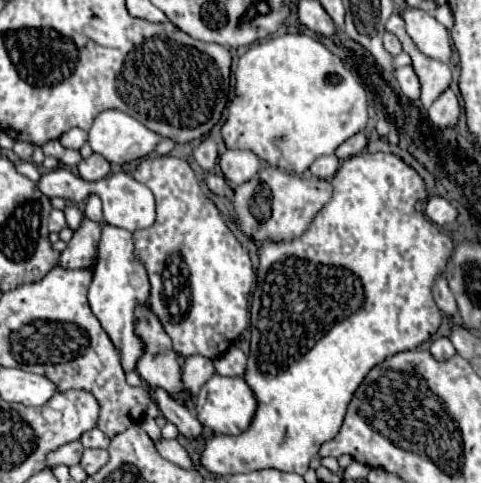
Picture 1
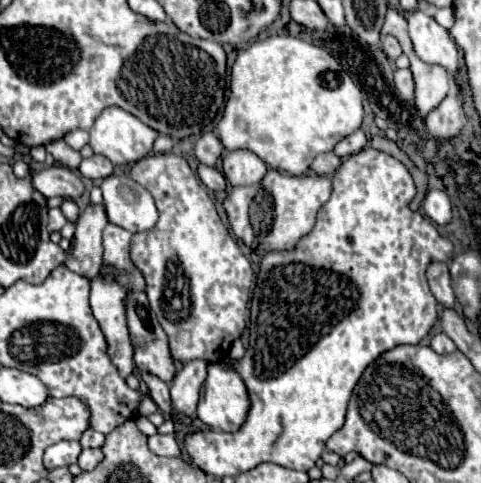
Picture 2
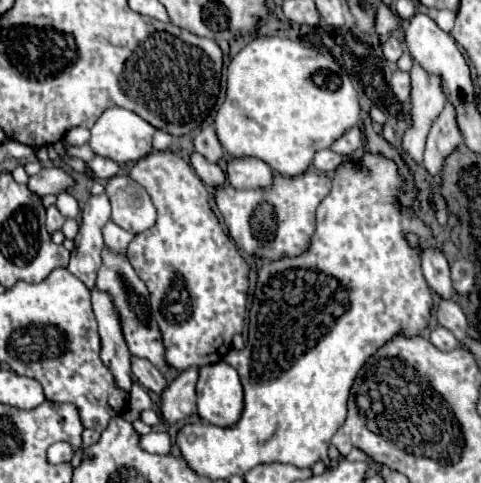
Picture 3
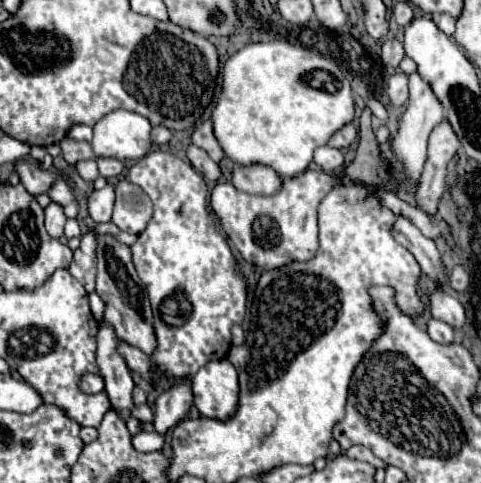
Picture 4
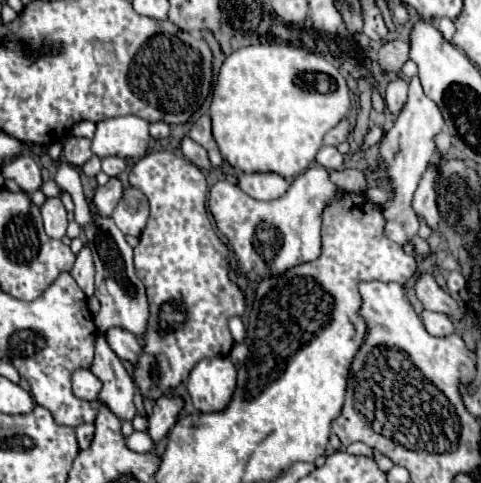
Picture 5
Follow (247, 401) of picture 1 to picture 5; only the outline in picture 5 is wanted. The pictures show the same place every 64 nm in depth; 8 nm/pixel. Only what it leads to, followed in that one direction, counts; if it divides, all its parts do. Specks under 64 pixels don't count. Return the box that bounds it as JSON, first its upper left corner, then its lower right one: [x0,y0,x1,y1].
[188,358,236,412]

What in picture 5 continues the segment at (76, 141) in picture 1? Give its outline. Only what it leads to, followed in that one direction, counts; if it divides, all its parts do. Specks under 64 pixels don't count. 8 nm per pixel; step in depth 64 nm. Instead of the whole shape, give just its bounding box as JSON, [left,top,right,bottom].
[70,122,94,138]

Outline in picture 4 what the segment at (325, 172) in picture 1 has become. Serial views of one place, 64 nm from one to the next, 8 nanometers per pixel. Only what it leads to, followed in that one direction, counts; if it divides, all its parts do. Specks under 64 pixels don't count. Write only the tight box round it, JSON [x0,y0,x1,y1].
[314,146,344,172]

